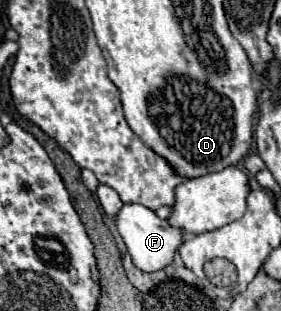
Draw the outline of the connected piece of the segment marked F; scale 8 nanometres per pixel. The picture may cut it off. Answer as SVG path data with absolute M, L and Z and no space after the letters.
M125 204L115 218L115 224L127 246L127 252L129 252L135 268L139 268L141 272L147 272L147 274L153 274L153 272L159 272L159 270L171 266L175 252L183 244L183 230L171 226L167 220L161 220L153 210L141 206L141 204Z

